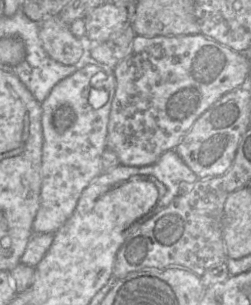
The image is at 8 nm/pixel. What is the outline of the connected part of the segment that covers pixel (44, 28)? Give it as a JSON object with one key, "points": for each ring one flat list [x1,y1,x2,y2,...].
{"points":[[58,16,47,18,39,24,39,37,47,54,61,64,75,65,83,54,81,40,72,34,70,26,64,24]]}

